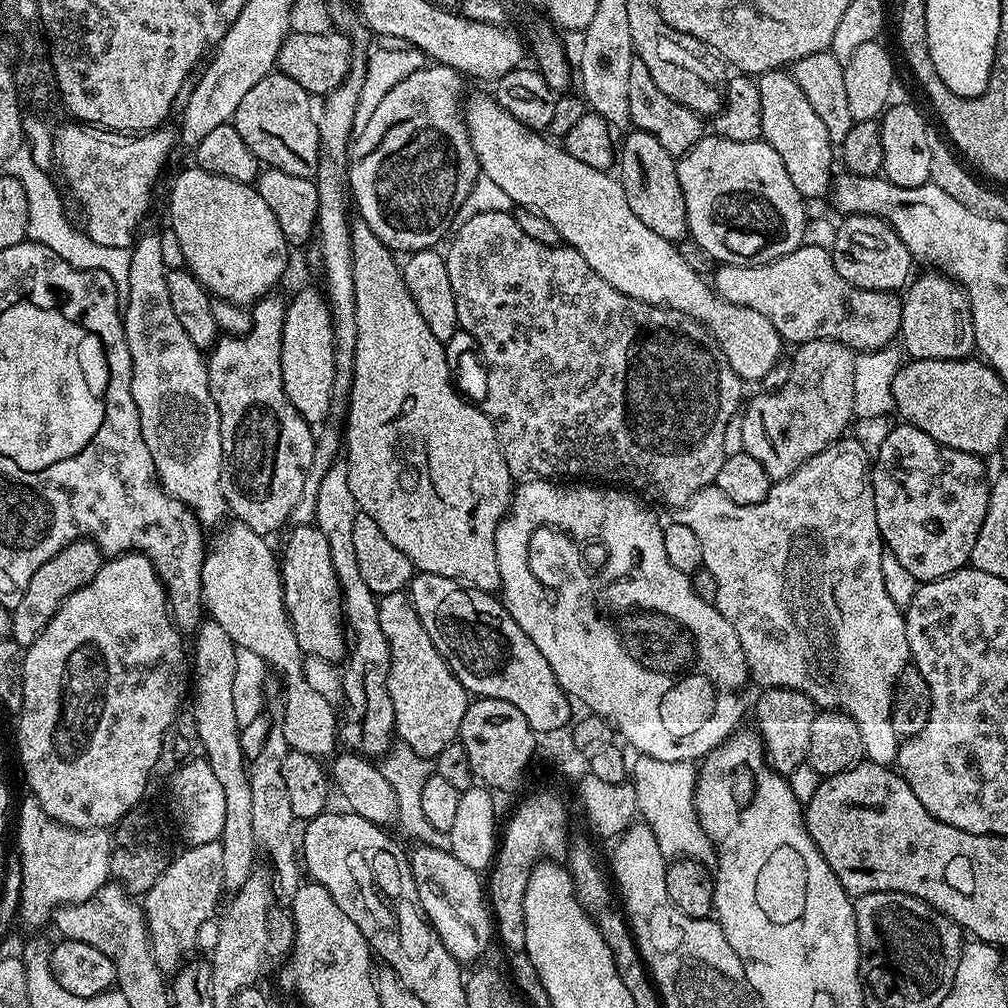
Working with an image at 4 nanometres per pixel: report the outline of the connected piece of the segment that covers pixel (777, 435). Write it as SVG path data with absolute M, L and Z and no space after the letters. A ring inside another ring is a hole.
M811 340L799 345L795 352L786 384L776 392L761 391L742 412L744 451L762 462L762 470L774 482L794 474L814 454L835 444L854 420L857 353L833 340Z

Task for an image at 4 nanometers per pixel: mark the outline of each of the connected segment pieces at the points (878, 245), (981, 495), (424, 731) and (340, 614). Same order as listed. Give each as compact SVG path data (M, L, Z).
M866 214L844 216L836 224L836 232L837 237L834 238L834 244L831 248L834 270L838 270L838 274L842 274L842 278L846 282L850 282L852 287L892 294L903 289L909 283L910 277L913 275L912 267L914 267L912 255L908 247L902 242L902 238L898 238L898 234L894 234L894 230L885 220Z
M905 422L892 426L881 448L875 452L870 475L880 537L884 540L885 549L892 552L894 558L910 570L910 574L914 574L917 582L948 576L971 561L974 542L978 538L978 530L982 530L988 509L990 475L983 462L979 455L939 444L922 430Z
M404 592L379 597L378 618L382 626L382 634L386 634L386 642L390 646L392 655L388 689L390 702L394 702L395 735L406 747L414 750L414 754L434 758L442 750L446 750L446 746L450 746L452 740L459 737L462 714L466 714L468 709L470 693L464 689L462 682L458 682L458 678L434 646L434 642L430 640L430 634L426 634L426 626L422 626L418 614L412 608L411 599Z
M298 524L291 529L284 544L284 558L279 561L279 572L284 590L285 610L292 623L294 637L304 654L343 661L346 655L346 621L344 594L334 574L330 560L330 546L326 538L312 524Z

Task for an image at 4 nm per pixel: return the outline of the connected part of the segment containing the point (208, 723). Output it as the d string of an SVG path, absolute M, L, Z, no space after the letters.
M211 618L201 621L195 631L196 642L192 649L192 708L190 715L195 718L195 725L198 727L198 736L201 749L205 759L212 771L217 775L218 782L222 785L226 797L226 817L223 833L218 843L222 845L222 868L223 884L227 891L233 892L242 888L254 874L254 856L258 854L256 839L253 830L253 802L251 801L251 789L248 778L248 762L241 750L240 732L241 726L236 720L236 711L233 705L232 685L234 674L237 671L236 649L237 645L222 626Z

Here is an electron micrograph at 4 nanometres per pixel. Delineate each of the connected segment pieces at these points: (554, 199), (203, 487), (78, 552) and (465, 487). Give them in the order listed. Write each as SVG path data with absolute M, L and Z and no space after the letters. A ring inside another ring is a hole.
M491 95L474 97L463 105L462 111L481 173L510 194L513 205L534 210L546 222L554 222L561 241L578 250L590 270L606 278L614 290L644 304L684 312L703 324L741 381L760 382L781 363L782 338L770 318L717 296L715 287L690 268L673 241L658 238L630 210L630 202L626 202L626 194L615 175L578 162L559 143L537 129L527 128L514 114L502 110Z
M159 235L141 240L139 237L130 251L130 290L122 315L126 346L130 346L132 393L134 406L138 406L142 442L150 450L161 488L181 500L201 525L216 526L226 516L220 485L224 455L218 406L214 406L208 385L206 356L190 342L170 306L170 294L166 291L168 272L162 262Z
M85 538L70 542L62 550L58 550L58 554L54 554L54 558L42 562L42 566L38 566L38 571L34 573L34 578L30 578L30 583L26 586L26 594L22 594L18 606L10 609L11 640L18 642L25 650L28 649L36 641L38 634L42 634L42 630L46 630L50 618L54 618L54 614L58 614L58 610L64 605L66 598L70 598L70 594L74 594L79 588L89 584L94 578L94 574L98 574L105 559L100 547L93 540Z
M359 218L352 220L352 261L354 262L354 323L358 326L358 346L354 354L354 370L352 371L352 390L346 397L346 405L348 404L348 425L342 428L342 448L348 457L346 463L348 465L348 477L350 478L350 494L354 494L354 502L359 511L370 514L370 518L374 518L374 522L378 522L382 534L386 534L386 538L390 538L390 542L394 542L394 546L398 546L398 550L402 550L402 554L406 554L406 558L410 558L413 569L420 572L429 572L430 574L438 574L442 578L454 578L458 582L468 584L471 588L477 588L483 592L495 593L500 586L500 575L498 574L498 562L496 561L496 531L500 525L500 521L508 515L512 507L512 493L514 491L514 477L512 472L506 466L506 458L504 451L500 449L500 439L496 436L496 428L492 424L492 420L485 414L483 407L477 406L473 401L463 397L456 391L456 385L452 383L452 375L448 369L446 362L446 354L444 353L445 341L434 338L434 334L430 334L430 329L426 326L422 314L418 314L418 306L414 306L414 298L410 298L410 290L404 281L404 274L401 265L396 264L397 257L391 248L387 248L385 244L378 238L378 234L374 234L374 230L370 230L370 226L366 226L366 222Z

